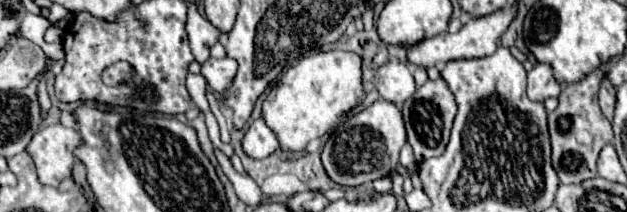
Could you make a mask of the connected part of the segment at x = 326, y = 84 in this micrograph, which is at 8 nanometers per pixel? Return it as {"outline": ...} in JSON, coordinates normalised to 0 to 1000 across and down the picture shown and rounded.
{"outline":[[[496,241],[459,302],[443,363],[432,443],[419,481],[419,557],[400,575],[384,689],[400,745],[426,745],[439,708],[480,717],[502,651],[537,594],[541,557],[566,509],[579,453],[576,425],[576,274],[563,245]]]}

